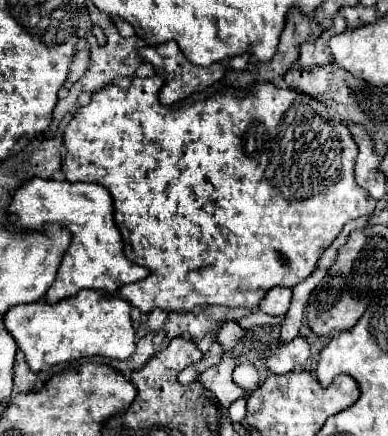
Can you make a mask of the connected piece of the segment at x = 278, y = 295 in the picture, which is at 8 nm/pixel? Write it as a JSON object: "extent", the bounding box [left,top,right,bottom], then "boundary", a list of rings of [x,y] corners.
{"extent":[258,287,292,315],"boundary":[[[272,287],[262,301],[258,303],[258,309],[268,313],[268,315],[284,315],[290,307],[290,299],[292,299],[292,289],[288,287]]]}

